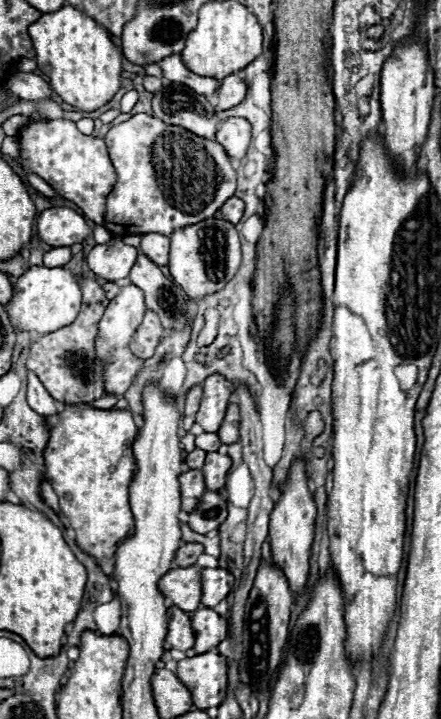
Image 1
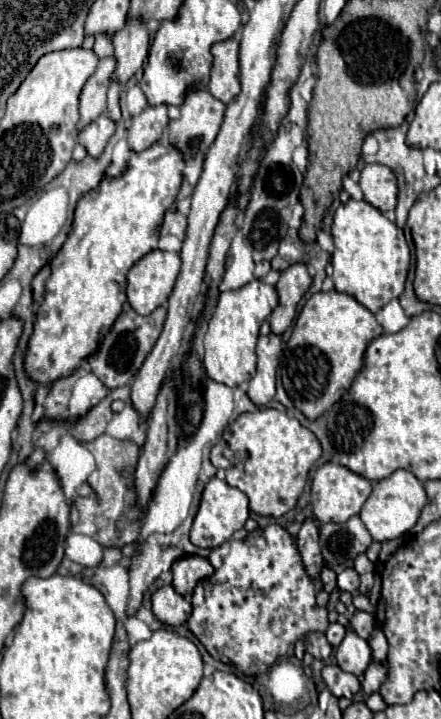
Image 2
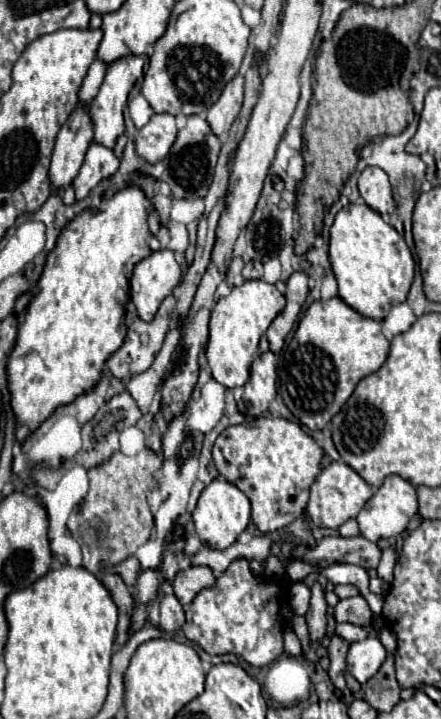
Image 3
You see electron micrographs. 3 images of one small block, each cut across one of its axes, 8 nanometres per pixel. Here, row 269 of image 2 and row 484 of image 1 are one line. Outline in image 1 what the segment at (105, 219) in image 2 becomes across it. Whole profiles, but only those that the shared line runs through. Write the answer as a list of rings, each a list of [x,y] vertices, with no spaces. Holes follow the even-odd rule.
[[[66,404],[60,412],[60,424],[50,428],[50,440],[44,450],[46,480],[60,500],[62,514],[76,532],[76,542],[90,556],[112,558],[134,530],[134,516],[128,504],[128,486],[136,474],[132,444],[138,436],[134,418],[128,410],[98,410],[84,404]],[[124,456],[124,474],[114,474]]]

